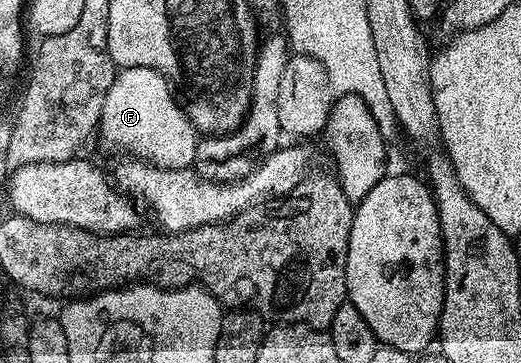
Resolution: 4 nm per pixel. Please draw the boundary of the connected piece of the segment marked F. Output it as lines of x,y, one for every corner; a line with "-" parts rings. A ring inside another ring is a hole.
121,68
111,82
111,90
107,90
107,98
103,102
99,137
105,144
113,148
126,148
129,154
148,158
159,168
188,168
197,159
197,141
199,133
189,121
189,113
184,107
177,105
173,97
174,89
170,81
165,79
159,70
154,68

